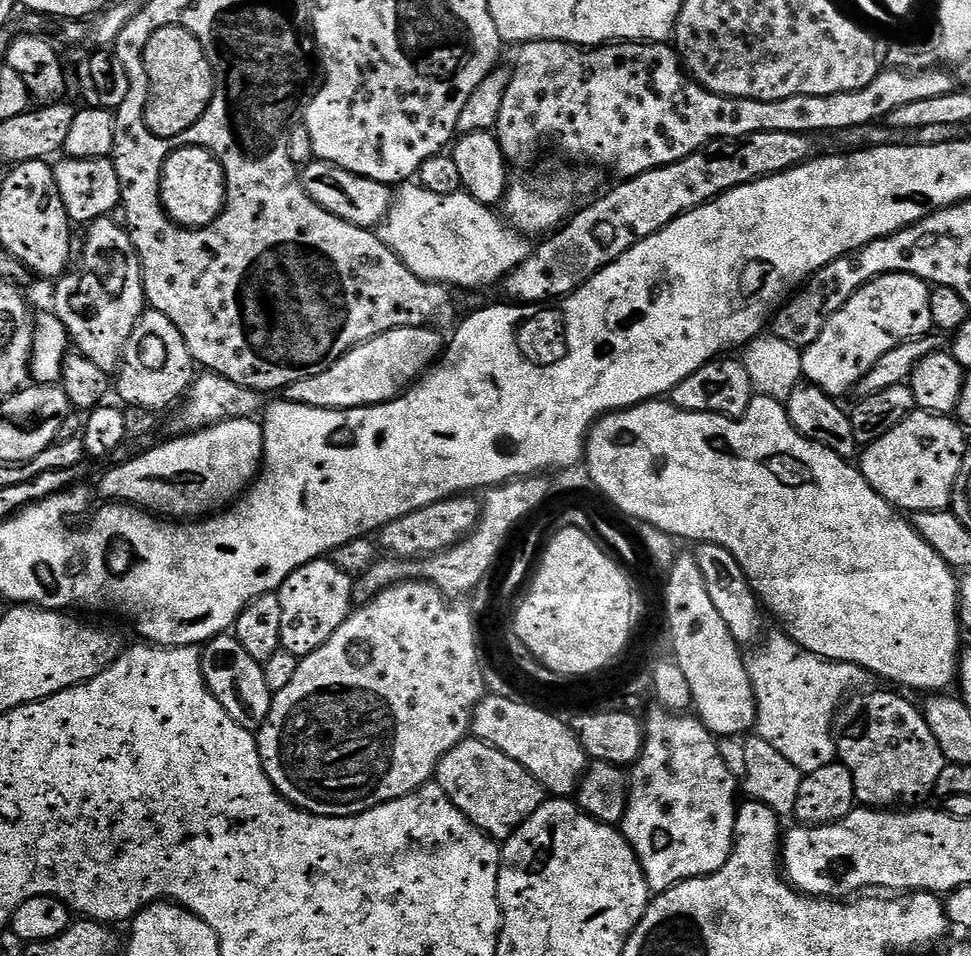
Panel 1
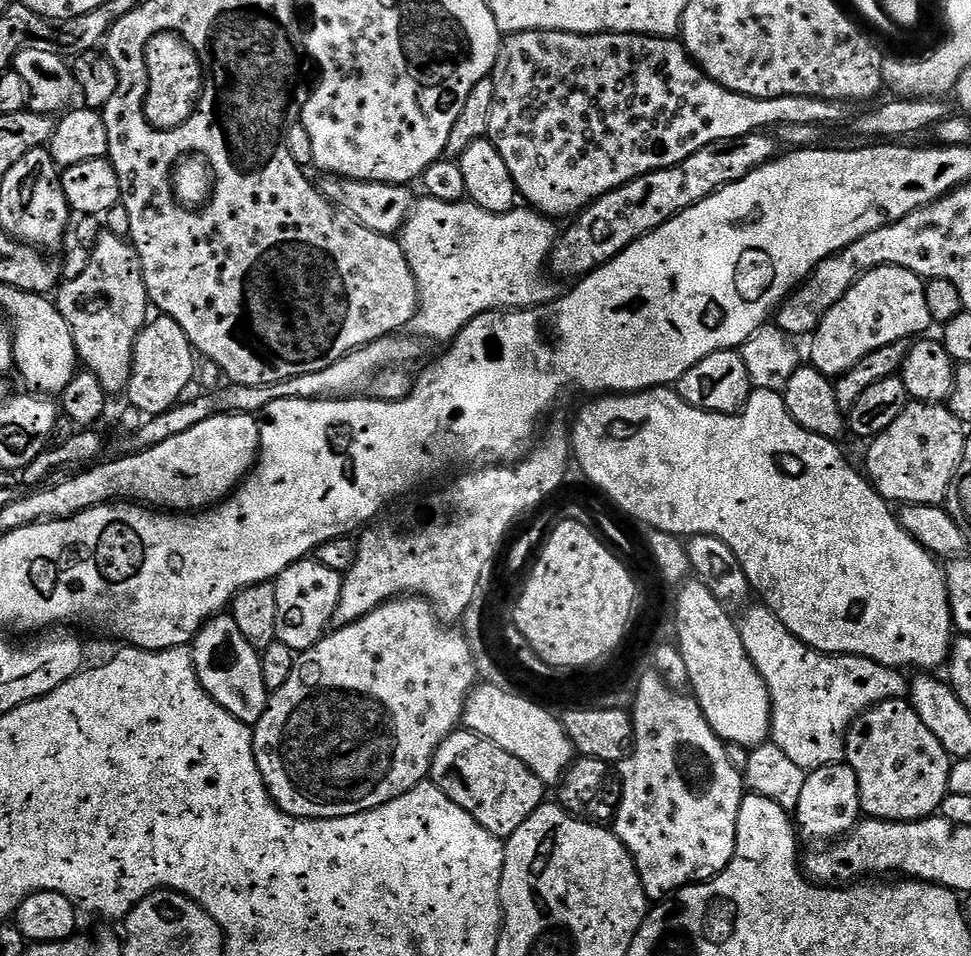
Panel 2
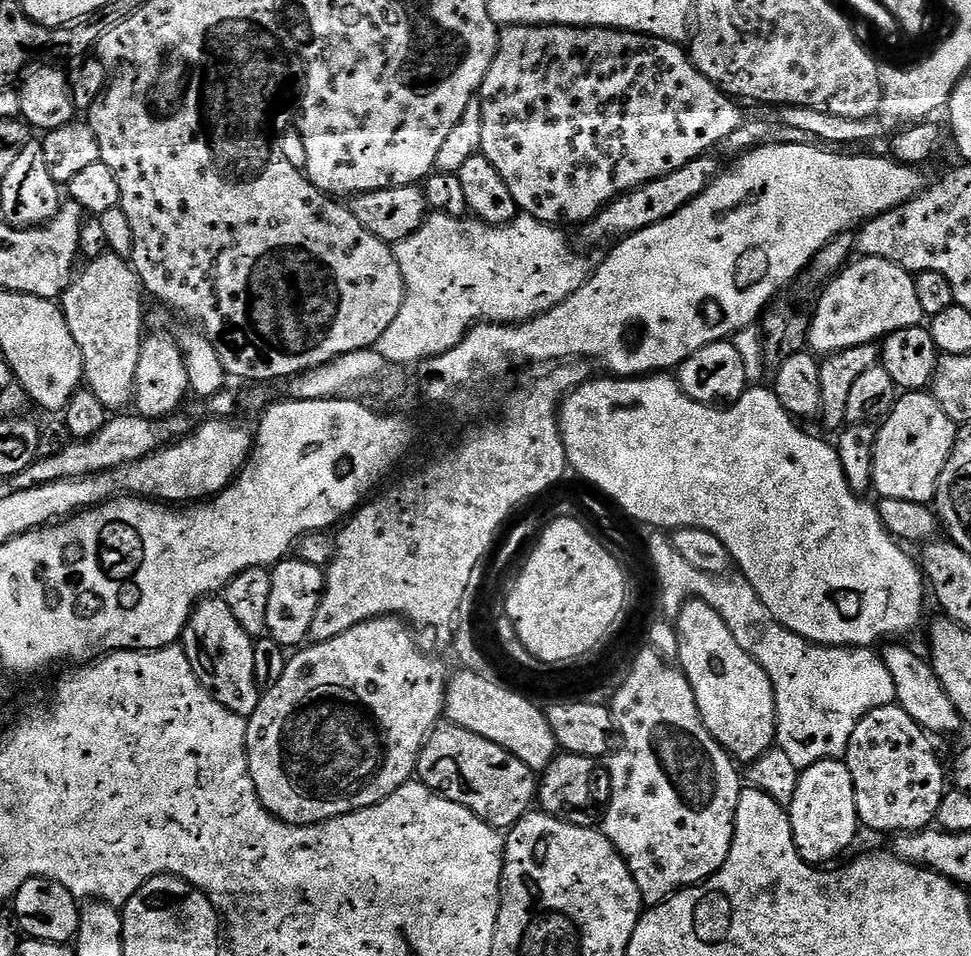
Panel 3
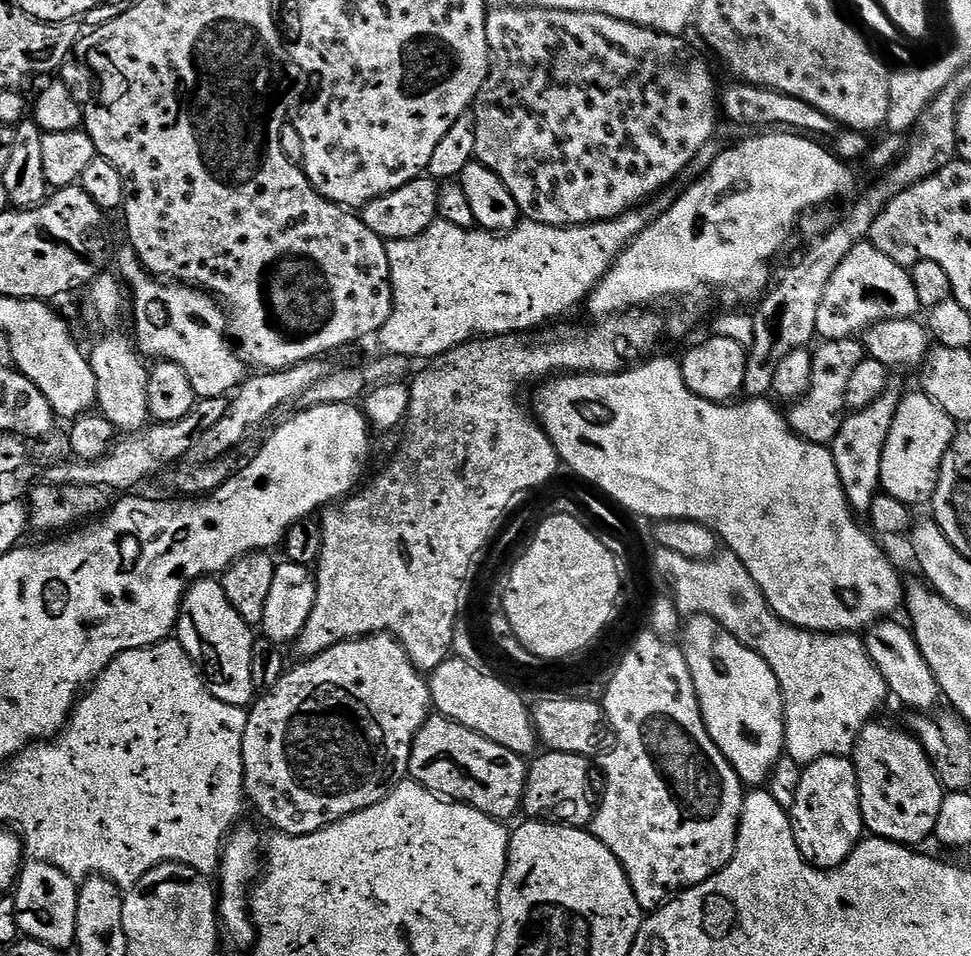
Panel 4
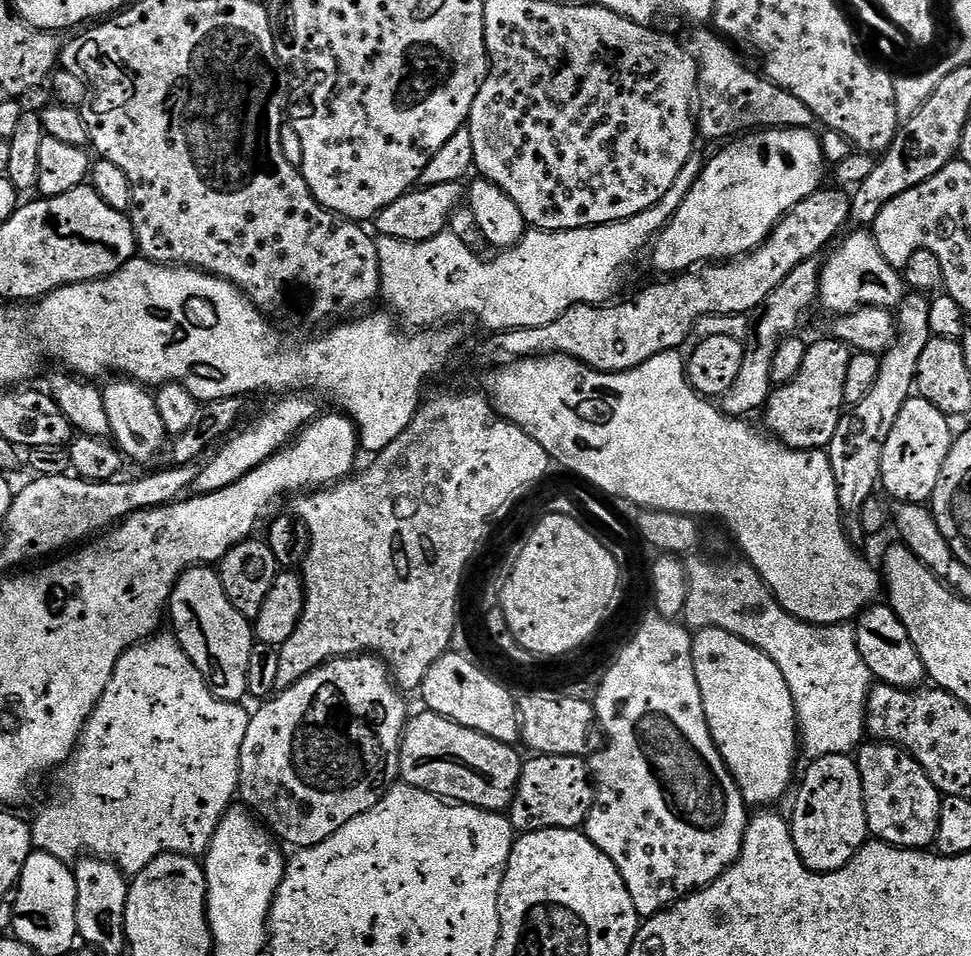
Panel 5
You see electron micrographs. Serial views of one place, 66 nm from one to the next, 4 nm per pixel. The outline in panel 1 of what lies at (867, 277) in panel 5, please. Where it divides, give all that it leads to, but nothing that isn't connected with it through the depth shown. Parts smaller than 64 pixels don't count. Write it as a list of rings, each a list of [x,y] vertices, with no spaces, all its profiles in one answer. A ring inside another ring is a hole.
[[[886,274],[880,276],[877,280],[871,280],[866,286],[862,286],[826,322],[822,334],[814,338],[810,347],[803,349],[802,352],[802,370],[804,371],[804,380],[814,387],[820,387],[828,396],[841,398],[847,392],[851,393],[866,374],[870,374],[874,362],[882,358],[882,354],[890,354],[894,346],[898,346],[907,340],[913,340],[919,336],[927,336],[933,331],[933,325],[930,314],[931,291],[925,281],[919,280],[917,276],[910,274]]]

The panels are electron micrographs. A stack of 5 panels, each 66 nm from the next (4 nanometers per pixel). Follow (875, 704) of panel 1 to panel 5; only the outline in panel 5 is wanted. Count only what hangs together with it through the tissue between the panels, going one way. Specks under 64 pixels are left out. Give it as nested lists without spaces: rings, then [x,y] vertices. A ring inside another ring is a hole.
[[[883,742],[861,743],[854,759],[862,778],[869,833],[893,848],[931,849],[938,834],[942,794],[930,782],[926,770],[905,748]]]

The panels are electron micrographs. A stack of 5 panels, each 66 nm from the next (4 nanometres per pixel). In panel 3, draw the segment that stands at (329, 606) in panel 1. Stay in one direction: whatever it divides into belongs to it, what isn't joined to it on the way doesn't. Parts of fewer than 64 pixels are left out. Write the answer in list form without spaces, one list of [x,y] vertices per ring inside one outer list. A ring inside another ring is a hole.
[[[285,558],[271,569],[271,574],[270,610],[266,614],[267,635],[285,650],[292,650],[311,637],[314,616],[318,614],[320,600],[324,597],[326,572],[318,566],[310,566],[310,562]]]

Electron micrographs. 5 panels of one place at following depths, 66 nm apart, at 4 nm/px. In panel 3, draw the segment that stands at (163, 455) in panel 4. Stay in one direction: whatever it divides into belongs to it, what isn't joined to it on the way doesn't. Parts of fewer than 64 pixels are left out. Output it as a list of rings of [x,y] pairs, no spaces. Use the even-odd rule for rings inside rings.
[[[128,414],[113,415],[108,424],[89,440],[68,442],[61,452],[56,452],[53,456],[41,455],[30,466],[26,466],[26,470],[11,477],[11,491],[30,490],[34,487],[46,486],[48,483],[58,483],[59,480],[78,480],[100,472],[126,467],[187,437],[194,428],[194,424],[191,424],[184,414],[163,420],[147,420],[145,416],[139,414],[124,415]]]

